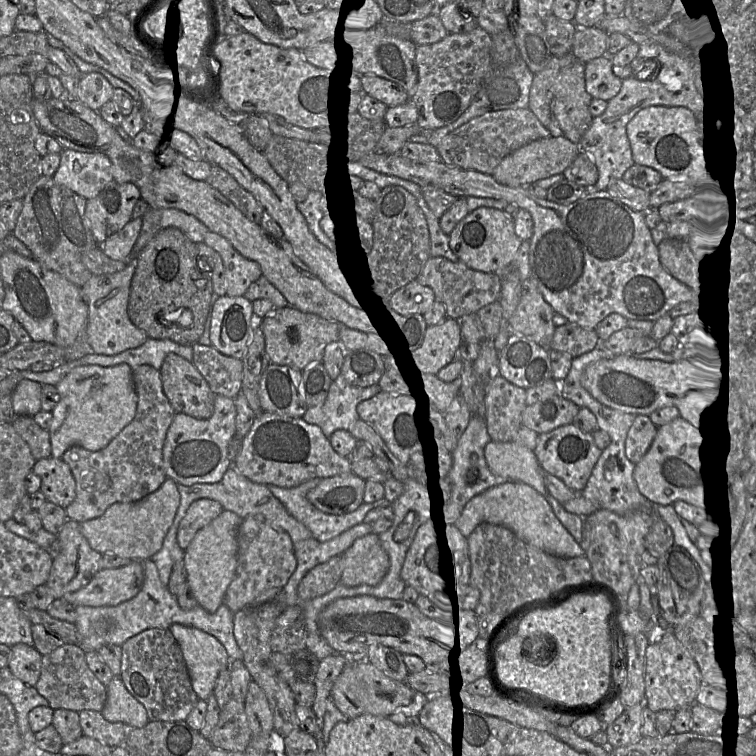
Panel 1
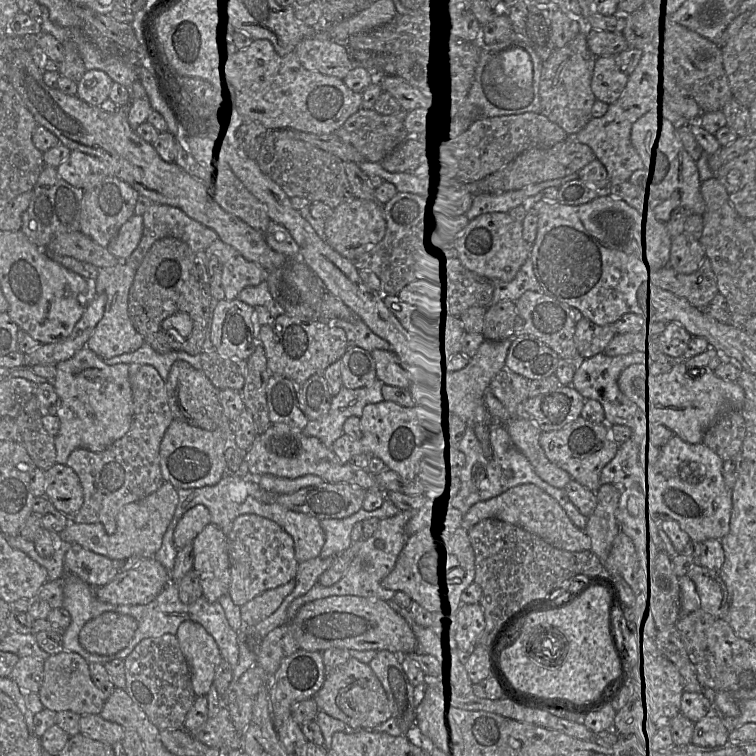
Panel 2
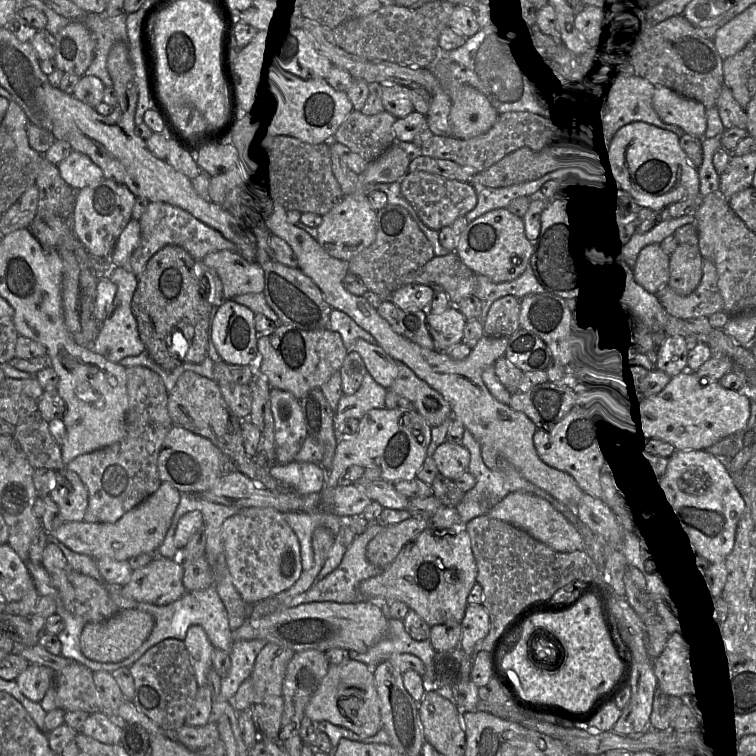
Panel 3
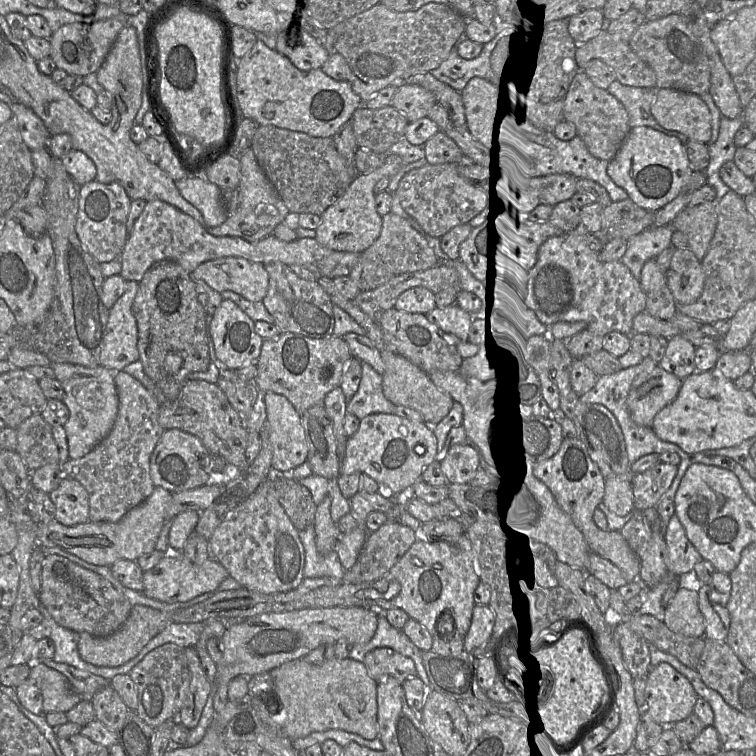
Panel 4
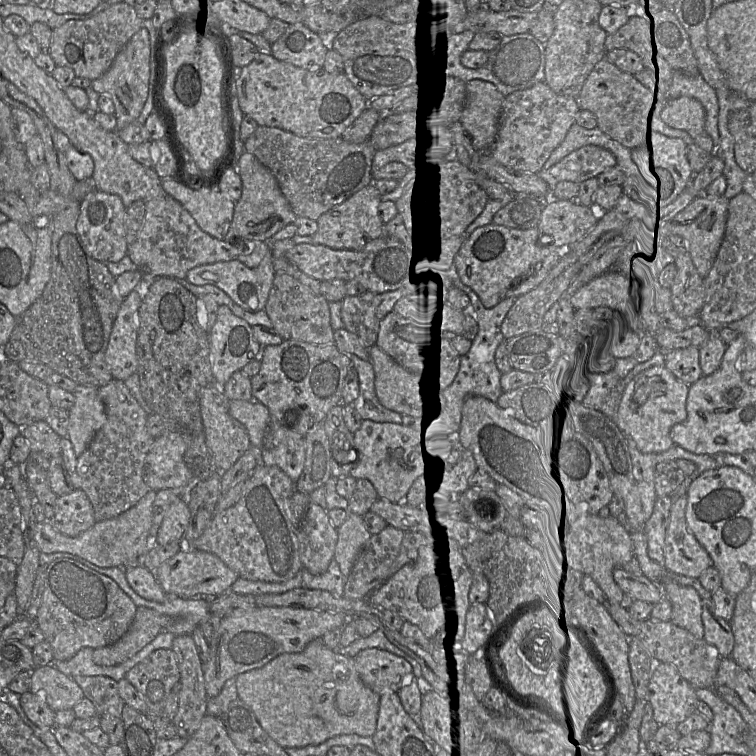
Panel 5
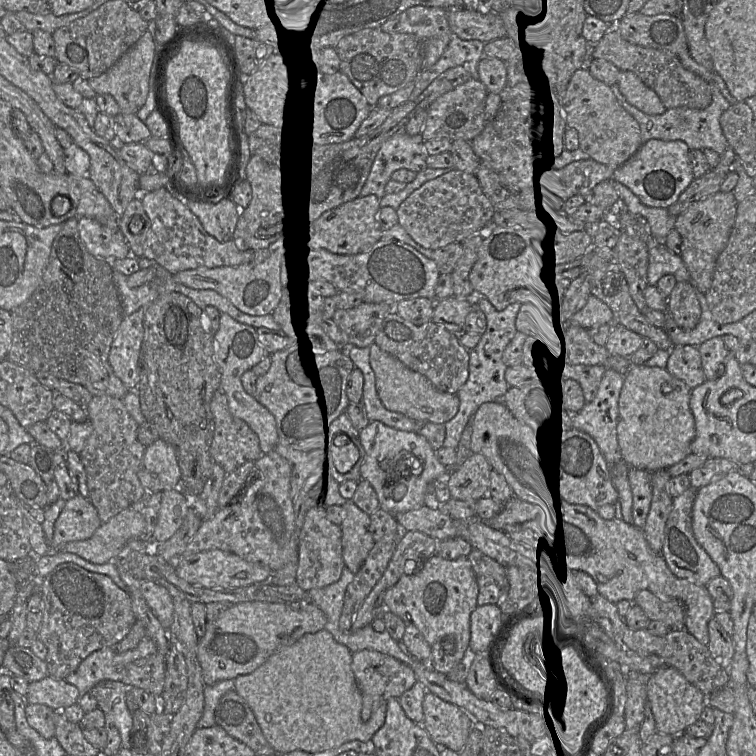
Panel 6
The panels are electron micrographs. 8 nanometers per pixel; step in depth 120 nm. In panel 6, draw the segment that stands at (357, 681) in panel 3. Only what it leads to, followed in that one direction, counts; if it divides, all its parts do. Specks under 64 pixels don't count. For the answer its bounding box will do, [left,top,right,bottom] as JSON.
[234,629,386,755]

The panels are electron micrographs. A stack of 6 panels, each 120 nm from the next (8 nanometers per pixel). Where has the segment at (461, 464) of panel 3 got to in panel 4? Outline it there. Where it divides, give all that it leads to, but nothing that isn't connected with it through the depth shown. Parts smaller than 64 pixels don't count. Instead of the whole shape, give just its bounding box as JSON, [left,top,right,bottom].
[439,443,479,484]

